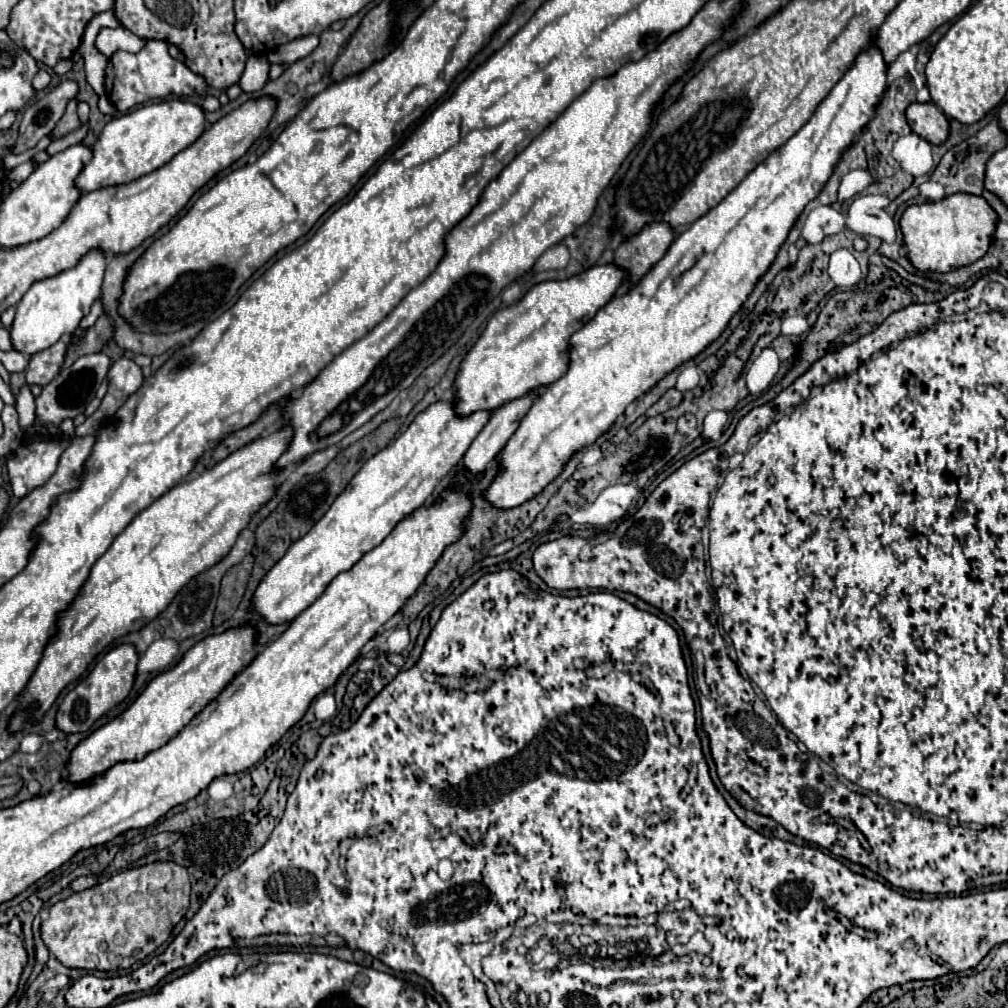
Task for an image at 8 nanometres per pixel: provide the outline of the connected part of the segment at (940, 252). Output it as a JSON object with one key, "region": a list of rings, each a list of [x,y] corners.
{"region":[[[956,193],[936,203],[910,205],[900,217],[900,231],[908,249],[908,259],[918,271],[948,273],[978,261],[992,243],[996,213],[982,197]]]}

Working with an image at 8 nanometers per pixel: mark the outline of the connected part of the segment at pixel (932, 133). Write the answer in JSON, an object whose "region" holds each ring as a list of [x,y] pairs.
{"region":[[[910,103],[906,119],[910,129],[928,143],[940,145],[948,139],[948,119],[934,103]]]}

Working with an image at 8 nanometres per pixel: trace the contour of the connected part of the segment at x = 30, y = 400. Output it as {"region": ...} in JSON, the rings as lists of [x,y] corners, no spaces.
{"region":[[[28,385],[20,387],[20,395],[16,397],[16,411],[20,417],[20,427],[32,427],[34,425],[34,395],[30,393]]]}

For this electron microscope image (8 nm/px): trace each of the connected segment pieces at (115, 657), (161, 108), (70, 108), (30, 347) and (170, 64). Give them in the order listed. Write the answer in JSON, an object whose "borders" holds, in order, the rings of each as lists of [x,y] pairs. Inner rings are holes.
{"borders":[[[[120,645],[108,651],[100,663],[94,665],[94,669],[72,689],[64,695],[58,713],[56,713],[56,727],[64,733],[84,733],[88,731],[96,719],[100,719],[106,711],[110,711],[116,703],[120,703],[134,685],[138,665],[138,653],[132,649],[132,645]]],[[[182,99],[148,103],[122,117],[116,117],[104,127],[102,135],[92,147],[94,155],[78,175],[76,187],[84,193],[90,193],[100,187],[130,183],[146,173],[152,173],[168,163],[176,153],[192,145],[204,133],[204,127],[204,109],[196,103]]],[[[70,101],[66,105],[66,111],[62,115],[62,119],[56,123],[56,127],[52,129],[52,139],[60,139],[64,135],[68,135],[70,131],[76,131],[80,127],[80,119],[76,115],[76,101]]],[[[90,249],[72,269],[64,269],[54,277],[46,277],[36,281],[26,295],[20,299],[16,307],[16,317],[10,327],[12,345],[16,351],[34,355],[38,351],[48,349],[58,339],[68,337],[78,327],[80,319],[88,315],[92,303],[100,295],[102,279],[106,269],[106,255],[102,249]]],[[[156,39],[146,41],[144,49],[138,53],[116,51],[110,57],[106,67],[106,93],[112,105],[120,113],[126,113],[128,109],[150,99],[166,99],[170,95],[186,97],[186,95],[204,93],[204,91],[206,91],[206,81],[198,73],[192,73],[182,61],[172,59],[168,53],[168,45]]]]}

